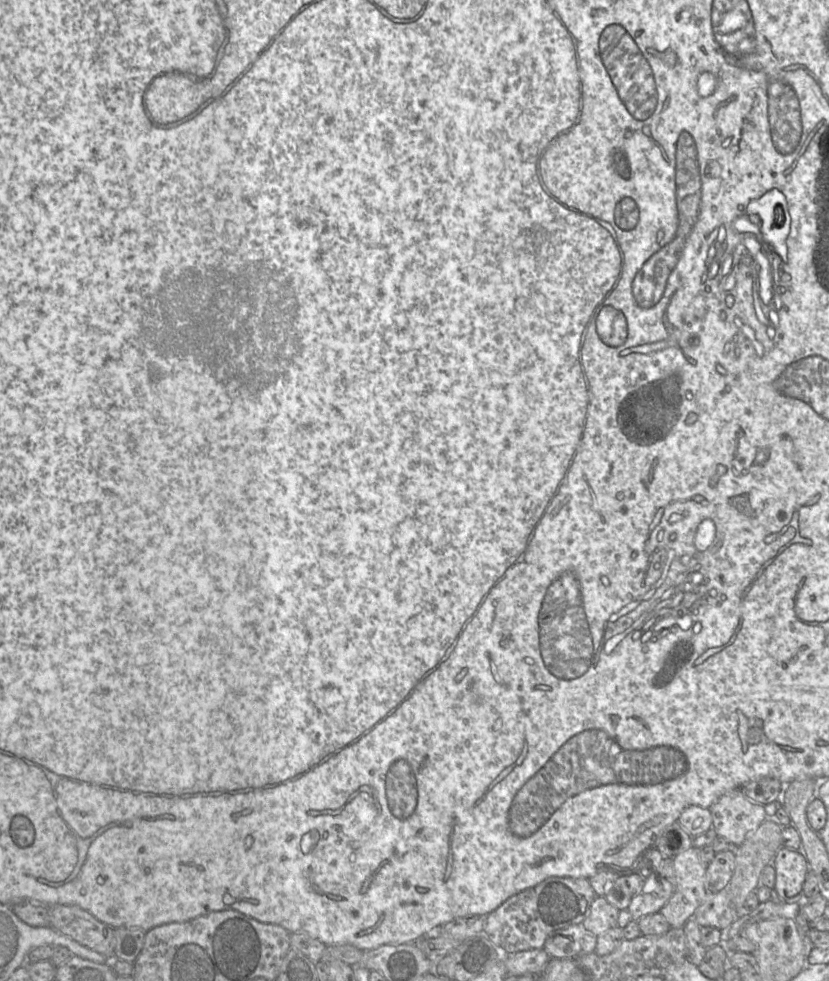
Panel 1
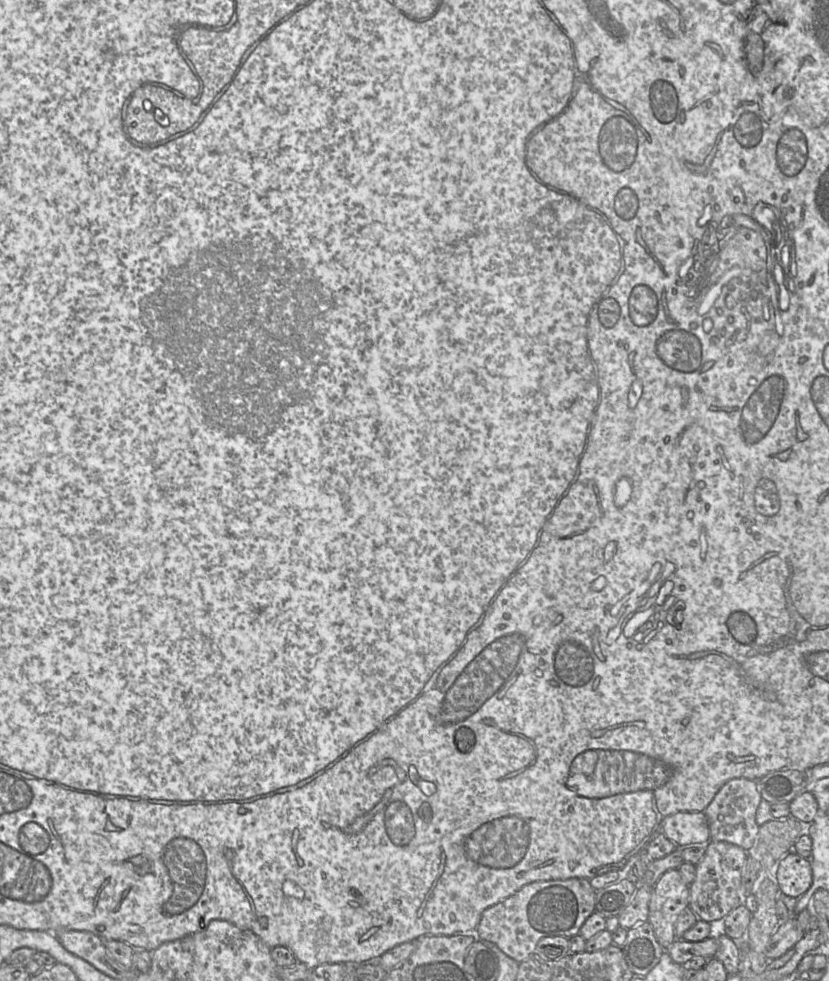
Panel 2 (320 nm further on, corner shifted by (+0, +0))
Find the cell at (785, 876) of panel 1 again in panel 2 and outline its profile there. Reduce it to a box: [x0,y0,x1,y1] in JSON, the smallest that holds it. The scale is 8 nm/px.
[773,851,813,898]

